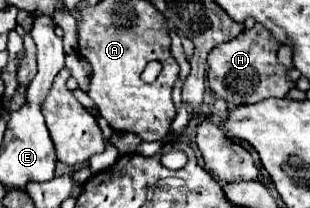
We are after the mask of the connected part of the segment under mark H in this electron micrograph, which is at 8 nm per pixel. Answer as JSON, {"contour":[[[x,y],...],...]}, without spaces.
{"contour":[[[255,24],[251,30],[243,30],[239,36],[215,46],[207,56],[207,80],[209,88],[231,106],[237,104],[255,104],[265,98],[283,98],[287,96],[293,82],[285,78],[287,68],[277,62],[279,42],[265,30],[261,24]]]}

